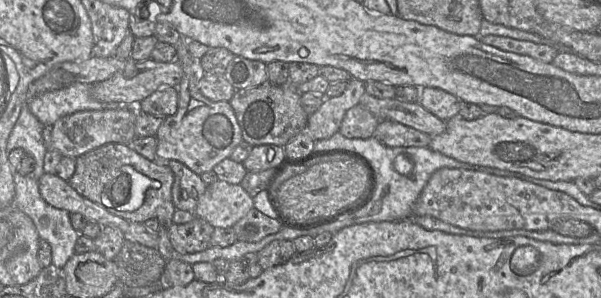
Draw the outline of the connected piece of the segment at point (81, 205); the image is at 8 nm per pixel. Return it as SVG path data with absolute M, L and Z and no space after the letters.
M44 173L38 180L42 198L51 206L68 213L80 213L86 219L99 223L102 227L116 227L126 231L130 223L124 218L111 214L100 205L81 196L69 182L57 175Z

